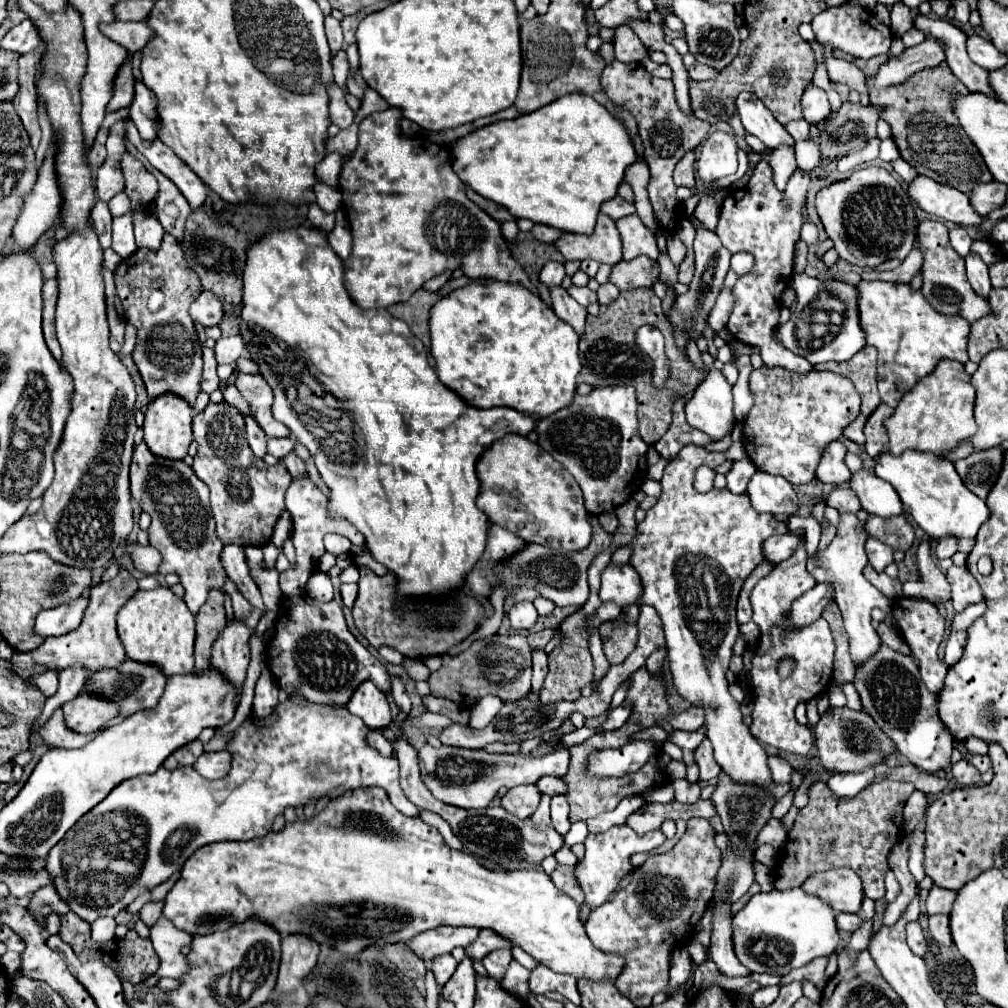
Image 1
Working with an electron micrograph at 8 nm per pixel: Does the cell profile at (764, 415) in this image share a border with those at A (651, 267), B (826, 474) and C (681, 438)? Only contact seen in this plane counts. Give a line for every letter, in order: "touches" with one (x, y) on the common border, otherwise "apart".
A: apart
B: touches (821, 456)
C: apart

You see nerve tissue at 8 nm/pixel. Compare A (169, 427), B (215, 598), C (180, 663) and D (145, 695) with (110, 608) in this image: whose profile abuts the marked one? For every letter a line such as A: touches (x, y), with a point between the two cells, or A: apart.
A: apart
B: apart
C: touches (116, 628)
D: touches (108, 667)

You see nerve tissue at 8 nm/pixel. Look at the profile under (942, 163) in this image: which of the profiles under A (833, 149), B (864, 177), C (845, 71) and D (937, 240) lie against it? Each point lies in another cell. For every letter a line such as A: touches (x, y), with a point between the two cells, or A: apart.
A: touches (877, 108)
B: apart
C: touches (869, 98)
D: apart

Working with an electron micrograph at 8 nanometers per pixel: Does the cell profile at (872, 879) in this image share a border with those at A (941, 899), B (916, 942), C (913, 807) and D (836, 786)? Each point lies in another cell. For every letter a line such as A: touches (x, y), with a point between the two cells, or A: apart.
A: apart
B: apart
C: touches (903, 809)
D: touches (846, 796)

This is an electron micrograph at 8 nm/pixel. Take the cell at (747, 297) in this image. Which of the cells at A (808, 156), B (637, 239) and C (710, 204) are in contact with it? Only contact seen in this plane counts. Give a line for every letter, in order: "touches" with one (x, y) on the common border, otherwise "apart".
A: touches (802, 170)
B: apart
C: touches (718, 217)

